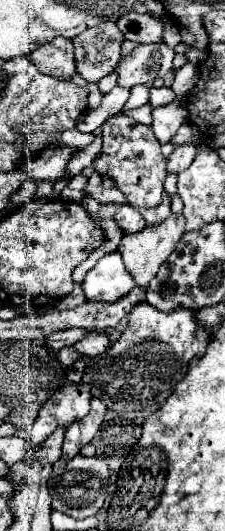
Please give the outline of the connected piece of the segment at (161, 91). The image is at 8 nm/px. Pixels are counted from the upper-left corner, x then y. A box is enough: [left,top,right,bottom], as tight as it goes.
[149,88,175,108]

